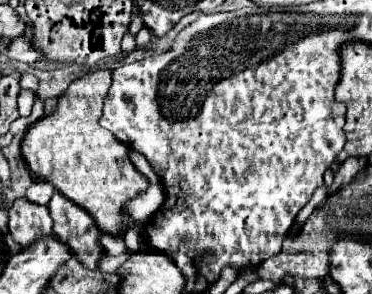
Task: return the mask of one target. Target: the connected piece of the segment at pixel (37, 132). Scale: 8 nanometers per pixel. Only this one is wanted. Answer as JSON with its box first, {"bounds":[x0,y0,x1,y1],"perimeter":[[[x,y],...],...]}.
{"bounds":[22,69,150,235],"perimeter":[[[100,69],[76,79],[58,99],[56,111],[28,129],[22,141],[22,155],[36,177],[48,179],[54,189],[58,189],[76,205],[84,207],[94,217],[100,231],[118,235],[130,223],[130,217],[124,215],[126,203],[142,195],[150,183],[130,161],[130,149],[122,145],[110,131],[100,127],[102,105],[110,89],[110,77],[110,69]]]}

